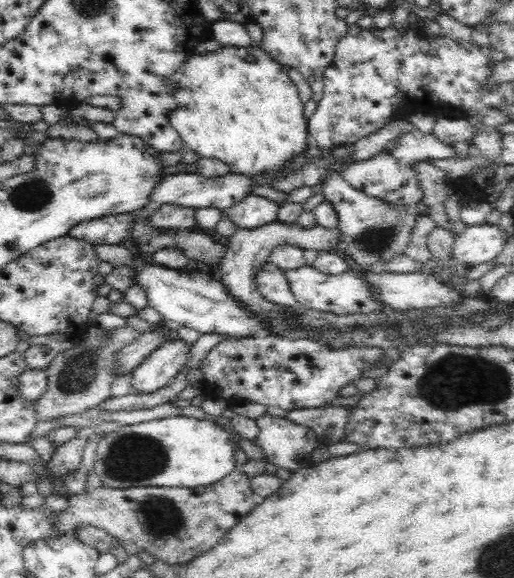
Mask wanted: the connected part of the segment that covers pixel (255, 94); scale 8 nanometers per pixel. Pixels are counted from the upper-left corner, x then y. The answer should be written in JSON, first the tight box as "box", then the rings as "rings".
{"box":[168,43,310,174],"rings":[[[220,43],[220,47],[214,51],[198,52],[194,51],[192,54],[183,61],[182,71],[184,77],[188,77],[190,81],[191,100],[186,103],[185,106],[176,106],[170,113],[168,113],[168,124],[172,129],[175,129],[176,133],[179,133],[180,139],[183,143],[195,153],[201,155],[202,158],[216,158],[220,161],[224,161],[230,165],[230,171],[242,174],[257,174],[267,172],[270,170],[278,169],[286,160],[289,160],[292,156],[300,153],[308,143],[310,138],[307,133],[307,121],[304,118],[304,104],[298,97],[298,87],[296,83],[290,78],[286,66],[278,63],[272,55],[270,55],[259,44],[248,44],[245,46],[232,46],[230,44]]]}

